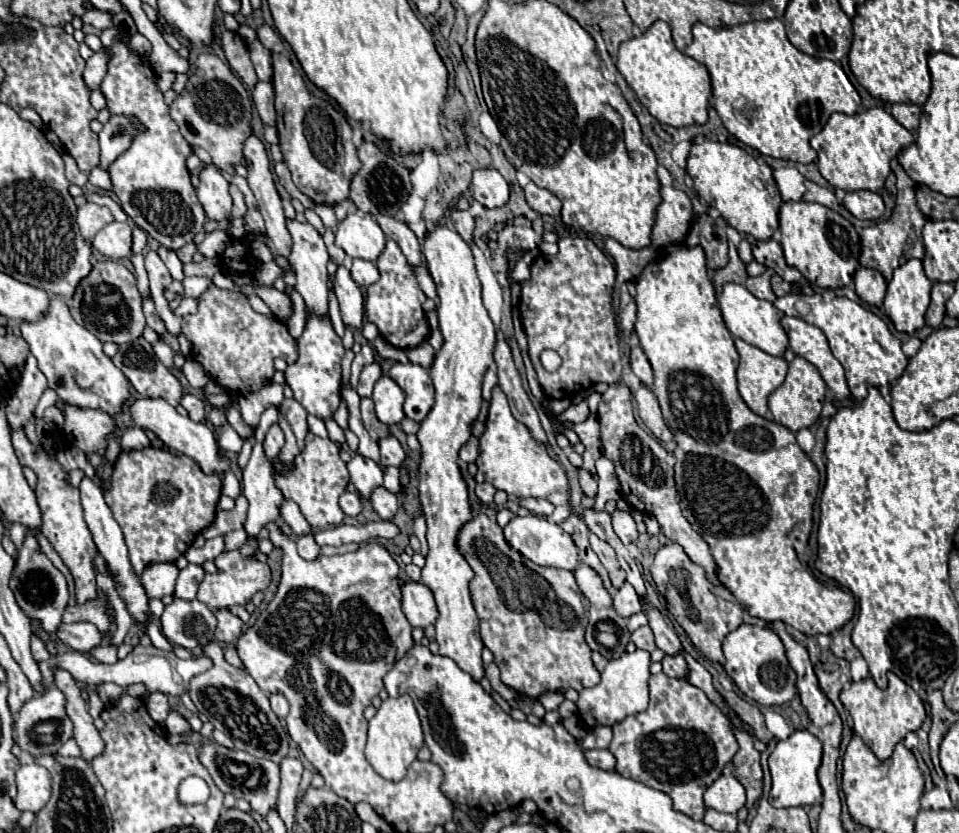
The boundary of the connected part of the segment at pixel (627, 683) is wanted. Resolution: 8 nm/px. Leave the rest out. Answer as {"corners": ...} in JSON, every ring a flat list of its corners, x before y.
{"corners":[[645,650,627,652,617,660,609,660,605,670,601,672,601,682,593,688,585,688,579,692,577,712,581,724,589,730,595,726,613,726,625,720,625,716,643,712,649,702,649,666,651,658]]}

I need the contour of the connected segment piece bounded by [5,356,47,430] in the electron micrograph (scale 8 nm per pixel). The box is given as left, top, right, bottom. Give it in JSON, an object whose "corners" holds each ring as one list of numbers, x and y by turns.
{"corners":[[29,356,25,362,23,378,11,390,7,390,5,396,7,422,11,430,21,430,27,426,45,388,47,388,47,380,43,372,37,368,37,360]]}

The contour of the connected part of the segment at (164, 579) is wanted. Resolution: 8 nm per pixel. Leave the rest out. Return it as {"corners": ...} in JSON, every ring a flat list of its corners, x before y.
{"corners":[[165,562,165,564,149,566,141,576,141,586,145,588,147,600,153,600,153,598,161,600,163,596,173,594,177,574,179,574,179,570,175,564]]}

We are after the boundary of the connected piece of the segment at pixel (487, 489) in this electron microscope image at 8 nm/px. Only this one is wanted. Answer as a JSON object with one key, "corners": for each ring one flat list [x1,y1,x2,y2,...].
{"corners":[[477,484,475,486,475,494,483,504,491,504,493,496,495,496,495,488,491,484]]}

